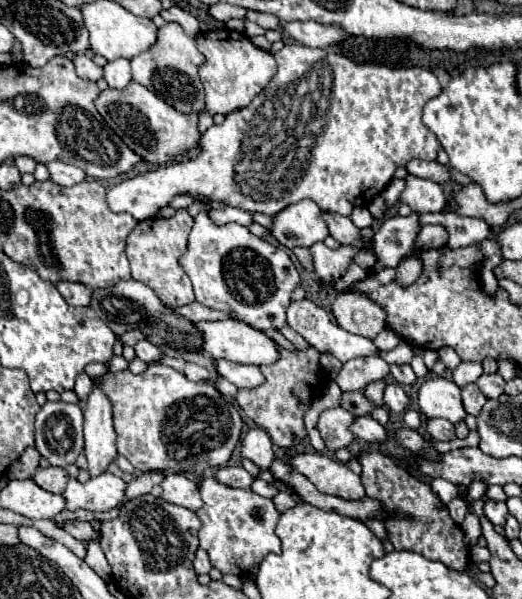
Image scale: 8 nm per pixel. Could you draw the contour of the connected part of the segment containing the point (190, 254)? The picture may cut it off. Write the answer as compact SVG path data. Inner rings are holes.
M205 211L197 213L193 221L187 251L179 261L193 283L195 299L261 331L279 331L285 327L285 309L291 303L293 289L301 283L299 271L289 253L283 247L255 237L239 223L219 227Z

